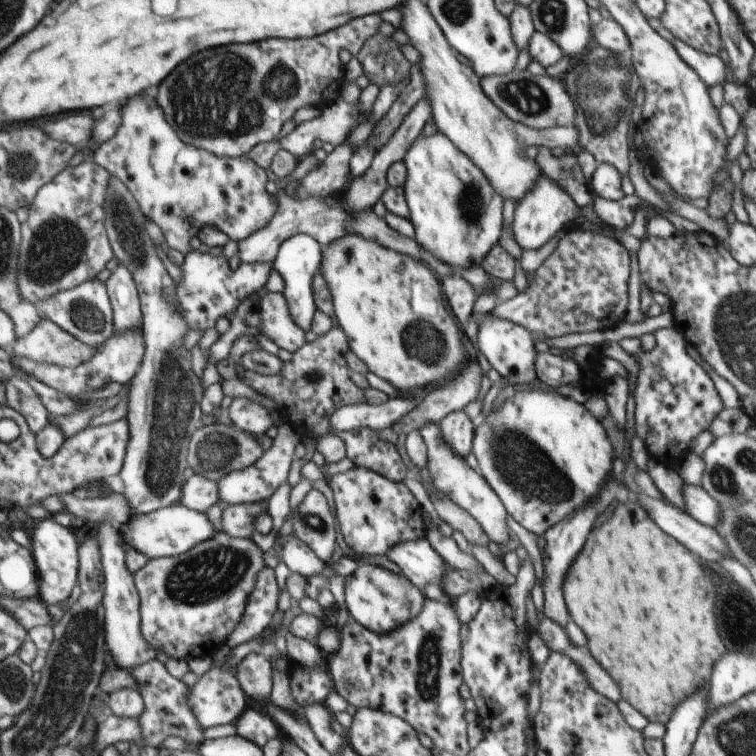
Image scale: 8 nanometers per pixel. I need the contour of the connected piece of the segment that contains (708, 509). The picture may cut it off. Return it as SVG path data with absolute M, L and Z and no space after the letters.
M684 484L684 511L697 522L708 527L714 527L723 522L722 508L713 501L710 494L701 486Z

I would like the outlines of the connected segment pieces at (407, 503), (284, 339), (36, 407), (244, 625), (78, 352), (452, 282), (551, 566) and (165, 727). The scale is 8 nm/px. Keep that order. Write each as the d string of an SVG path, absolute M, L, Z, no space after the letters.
M354 466L327 480L333 492L339 527L350 548L358 555L384 555L398 542L422 540L427 536L424 510L402 482L392 482L362 466Z
M266 293L266 296L262 298L258 305L258 310L260 319L262 320L262 322L260 322L260 332L262 332L264 336L268 336L277 347L292 353L304 346L304 344L307 344L304 330L299 328L294 323L294 320L292 320L290 312L288 312L286 298L282 293Z
M10 378L6 385L6 402L15 412L21 413L34 434L38 434L48 423L48 410L40 402L34 388L22 378Z
M265 567L258 572L242 620L226 640L225 644L228 644L228 648L235 648L258 637L273 622L278 608L281 585L272 568Z
M44 318L30 334L17 338L9 351L34 362L76 368L94 356L96 347L82 344L78 338Z
M458 274L450 275L440 279L441 288L446 295L446 300L450 305L455 320L463 330L468 324L468 318L472 317L472 308L477 296L474 288L461 278Z
M610 470L608 472L608 478L606 478L606 484L602 486L600 490L600 496L588 504L586 508L582 508L580 512L576 512L574 516L570 518L564 518L564 522L558 522L554 524L551 528L546 530L546 533L543 535L546 544L544 544L544 558L542 562L544 563L544 580L543 580L543 589L544 589L544 611L543 614L545 617L554 620L560 627L566 627L568 622L568 608L566 608L566 602L564 602L564 596L562 596L562 584L564 584L564 578L572 566L572 562L576 560L578 552L582 552L582 546L586 544L586 538L592 530L592 524L596 520L596 516L600 512L604 512L608 508L610 502L614 500L620 500L622 503L632 500L631 492L626 490L626 487L616 481L614 472Z
M156 658L136 668L128 668L126 672L130 672L140 686L138 692L144 700L144 712L139 717L140 728L142 728L142 738L148 746L159 750L163 746L162 742L169 736L179 737L199 746L204 742L204 730L200 728L192 708L188 706L190 687L186 686L182 680L171 676Z

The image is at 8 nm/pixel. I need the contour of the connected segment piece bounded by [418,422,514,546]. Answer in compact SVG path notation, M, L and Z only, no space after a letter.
M430 422L424 428L420 428L418 432L427 447L427 467L434 487L440 492L444 492L447 498L475 518L490 541L498 546L508 543L510 538L514 537L506 523L508 512L506 512L500 498L496 496L496 492L490 488L490 484L476 470L472 470L462 456L458 456L444 442L442 432L440 432L440 423Z

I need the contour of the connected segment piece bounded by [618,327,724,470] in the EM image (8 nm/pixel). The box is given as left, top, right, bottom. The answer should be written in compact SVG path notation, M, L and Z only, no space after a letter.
M673 327L662 328L656 330L653 334L656 338L656 346L650 352L642 350L639 338L623 338L618 344L624 348L624 352L634 354L634 358L636 358L636 362L640 366L632 399L636 403L636 410L634 410L636 413L636 435L644 442L644 446L650 457L677 470L681 466L681 462L689 454L690 442L700 432L704 432L704 430L710 428L712 420L724 410L724 404L720 396L718 396L718 392L710 376L686 352L687 341L676 329Z

